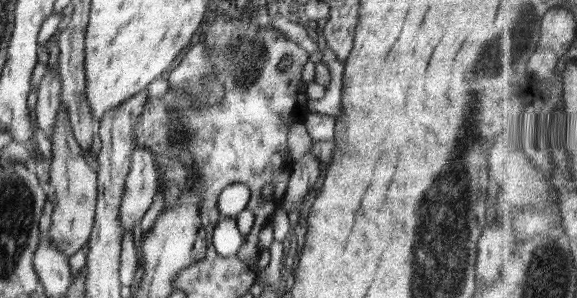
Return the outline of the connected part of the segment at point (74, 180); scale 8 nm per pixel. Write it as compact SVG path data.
M65 104L60 105L54 128L54 136L49 139L53 144L53 162L51 162L46 198L51 201L53 211L48 240L56 250L63 252L63 255L70 259L88 244L93 232L98 174L88 166L83 151L74 138Z

